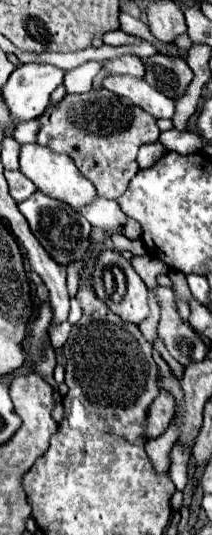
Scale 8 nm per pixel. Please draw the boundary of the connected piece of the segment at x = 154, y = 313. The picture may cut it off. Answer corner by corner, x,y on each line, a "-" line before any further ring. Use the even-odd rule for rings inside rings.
153,294
149,296
149,304
151,304
151,312
149,312
149,316
147,316
147,322
141,322
139,324
139,328
143,330
143,336
149,340
149,342
153,342
155,340
155,332
157,332
157,322
159,322
159,306
157,306
157,302
155,302
155,298
153,298

